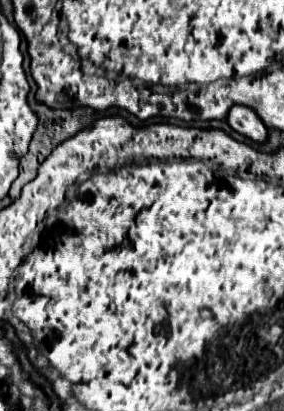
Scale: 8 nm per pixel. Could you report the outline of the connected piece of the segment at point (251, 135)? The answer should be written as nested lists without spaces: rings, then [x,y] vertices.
[[[234,105],[228,115],[228,125],[238,131],[240,135],[256,141],[256,143],[266,143],[268,141],[268,129],[262,123],[262,119],[248,107]]]

